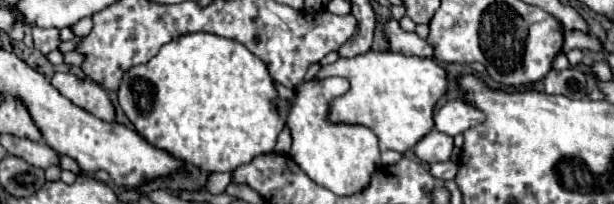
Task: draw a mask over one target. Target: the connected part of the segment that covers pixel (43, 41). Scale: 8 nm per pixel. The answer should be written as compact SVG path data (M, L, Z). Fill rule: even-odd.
M33 28L33 40L35 40L35 48L43 54L57 50L59 46L59 30L57 28Z

